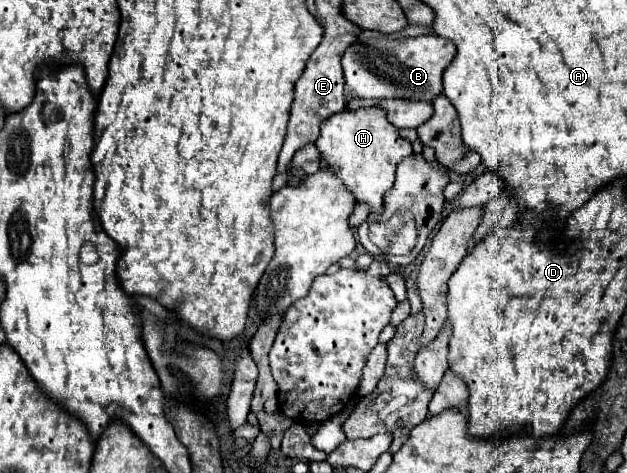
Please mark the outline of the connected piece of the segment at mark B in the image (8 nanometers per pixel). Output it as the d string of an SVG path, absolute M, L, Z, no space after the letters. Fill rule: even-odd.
M436 34L418 38L370 38L368 42L356 42L342 58L346 76L346 96L350 98L408 98L432 102L442 94L442 74L454 60L456 46Z

